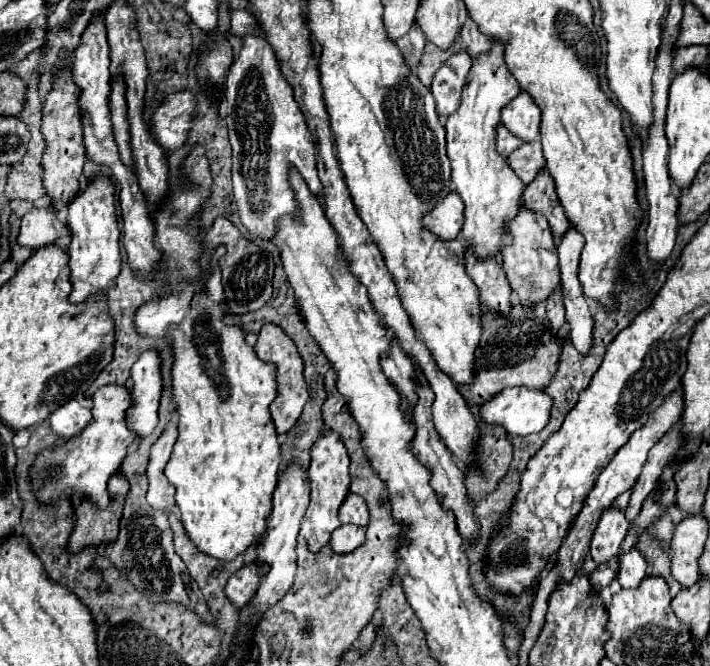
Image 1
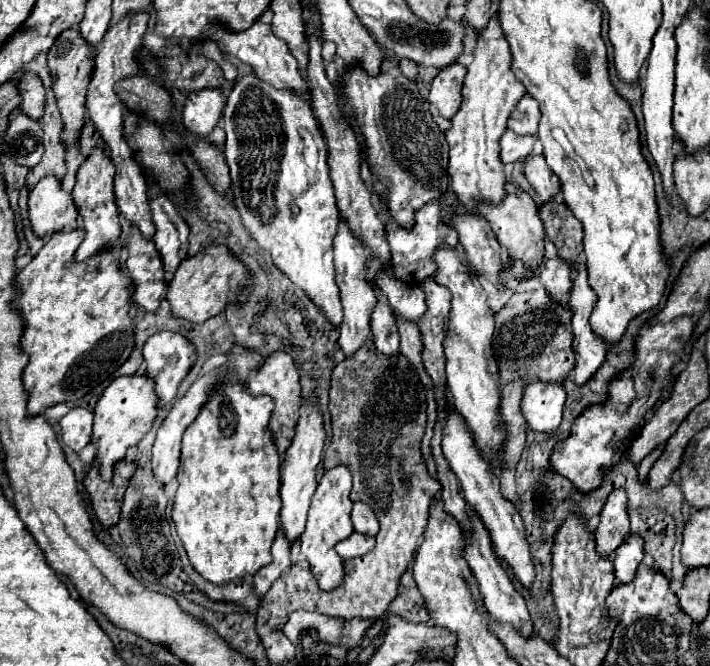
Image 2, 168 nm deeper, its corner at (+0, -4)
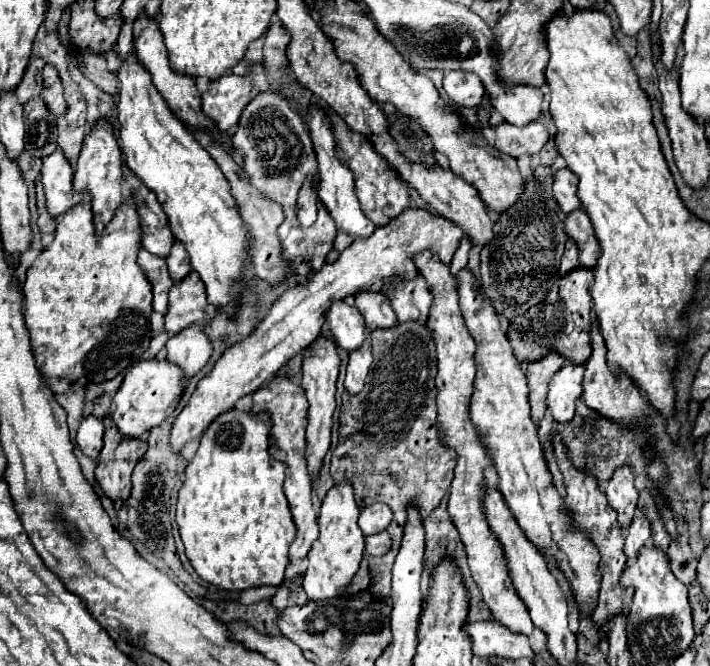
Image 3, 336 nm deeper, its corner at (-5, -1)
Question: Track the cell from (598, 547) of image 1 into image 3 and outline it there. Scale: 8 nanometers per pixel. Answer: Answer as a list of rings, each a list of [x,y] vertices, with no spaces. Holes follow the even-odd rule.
[[[620,467],[608,481],[604,493],[612,509],[618,513],[618,523],[622,531],[626,531],[638,505],[638,491],[634,487],[634,473],[630,471],[630,467]]]

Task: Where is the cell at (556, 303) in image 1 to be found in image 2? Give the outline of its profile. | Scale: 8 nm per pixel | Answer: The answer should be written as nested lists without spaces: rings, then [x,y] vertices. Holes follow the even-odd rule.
[[[561,258],[547,260],[541,266],[539,276],[553,300],[561,300],[561,296],[569,296],[569,292],[573,288],[573,278],[571,278],[571,266],[565,260],[561,260]]]

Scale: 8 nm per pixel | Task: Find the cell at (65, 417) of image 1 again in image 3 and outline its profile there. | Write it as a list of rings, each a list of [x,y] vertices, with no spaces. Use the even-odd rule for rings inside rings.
[[[88,415],[80,423],[80,429],[76,433],[76,445],[84,455],[98,459],[102,449],[102,435],[104,435],[104,423],[98,417]]]

